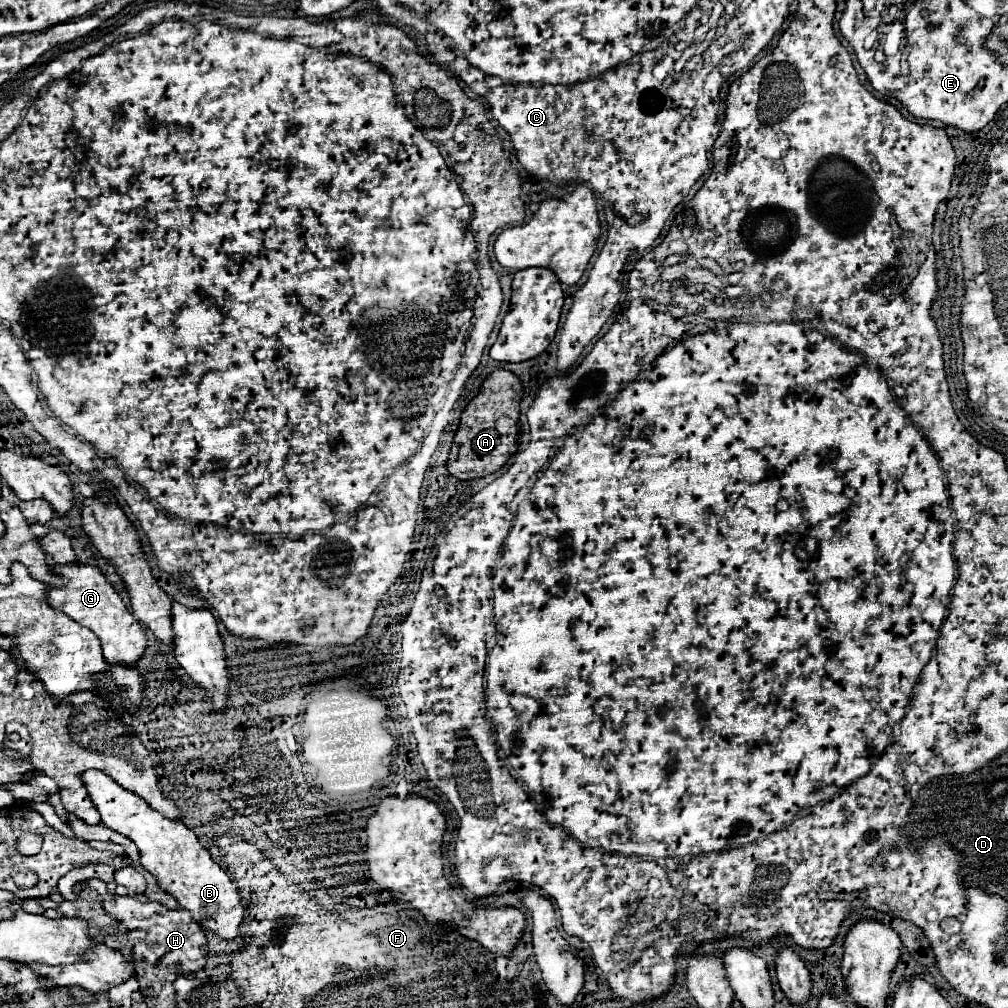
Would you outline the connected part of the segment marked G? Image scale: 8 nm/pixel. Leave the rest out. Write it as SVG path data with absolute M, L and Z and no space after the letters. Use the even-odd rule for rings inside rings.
M61 564L51 568L53 574L67 578L65 586L47 586L47 604L75 622L87 626L97 634L103 646L103 658L107 664L123 664L133 666L139 656L145 652L147 638L141 628L141 624L133 618L131 610L123 606L121 596L113 590L113 586L105 580L99 568L95 566L83 566L83 564Z

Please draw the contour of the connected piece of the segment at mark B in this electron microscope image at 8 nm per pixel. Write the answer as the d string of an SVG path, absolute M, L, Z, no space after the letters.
M89 770L81 776L85 786L89 788L91 800L101 814L101 822L131 838L141 854L141 864L147 872L153 874L159 888L171 894L179 906L195 916L195 922L205 930L215 934L221 940L233 940L239 934L239 924L243 920L243 906L237 894L237 886L229 876L211 860L209 852L199 844L193 830L189 830L183 822L173 822L155 812L143 798L123 790L113 778L103 772Z

